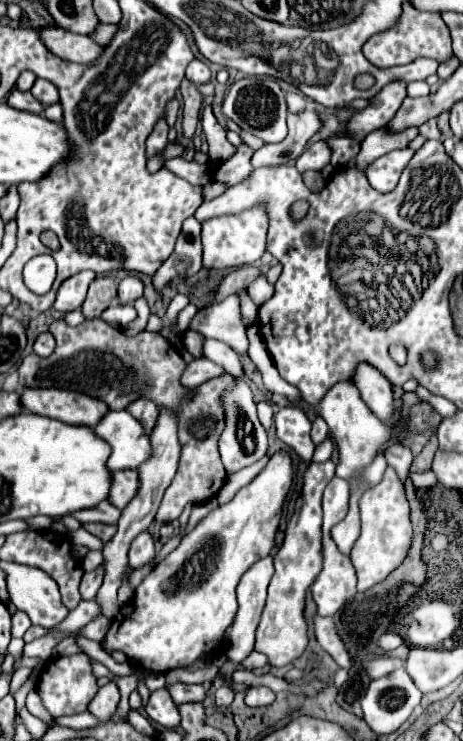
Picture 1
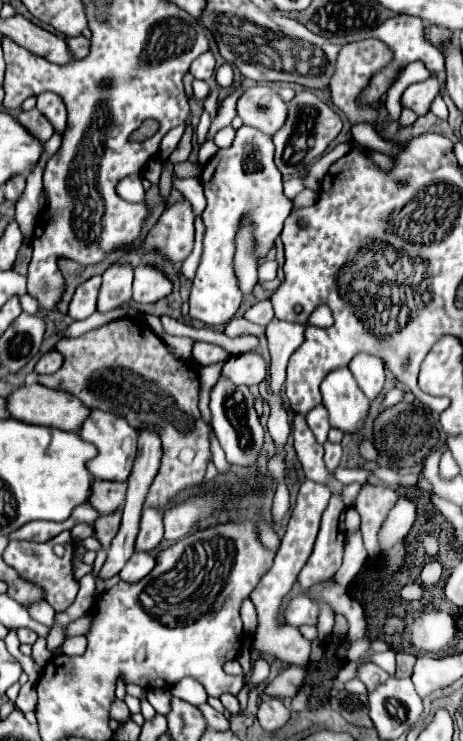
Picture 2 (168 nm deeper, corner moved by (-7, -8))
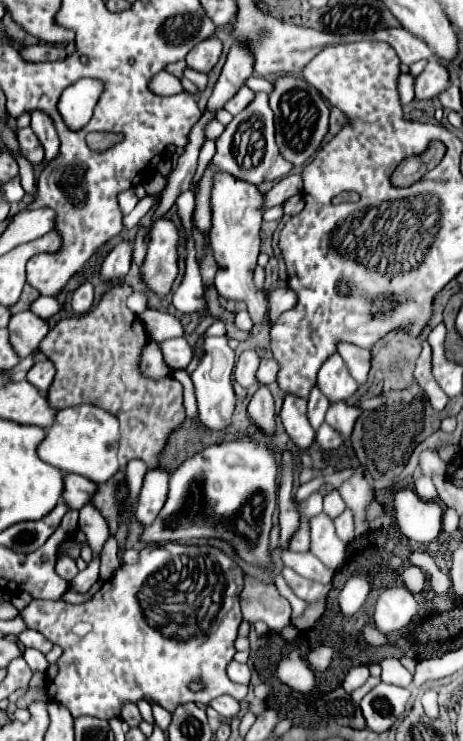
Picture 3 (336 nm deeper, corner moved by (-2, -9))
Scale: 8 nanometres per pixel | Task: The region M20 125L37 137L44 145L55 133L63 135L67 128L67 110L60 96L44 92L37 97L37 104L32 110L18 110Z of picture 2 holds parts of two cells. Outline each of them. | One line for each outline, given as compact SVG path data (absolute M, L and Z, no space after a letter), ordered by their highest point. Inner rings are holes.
M44 92L38 95L35 108L52 124L55 133L63 135L67 128L67 110L60 96Z
M35 107L29 111L18 110L18 113L19 124L37 137L42 145L55 134L52 124Z

